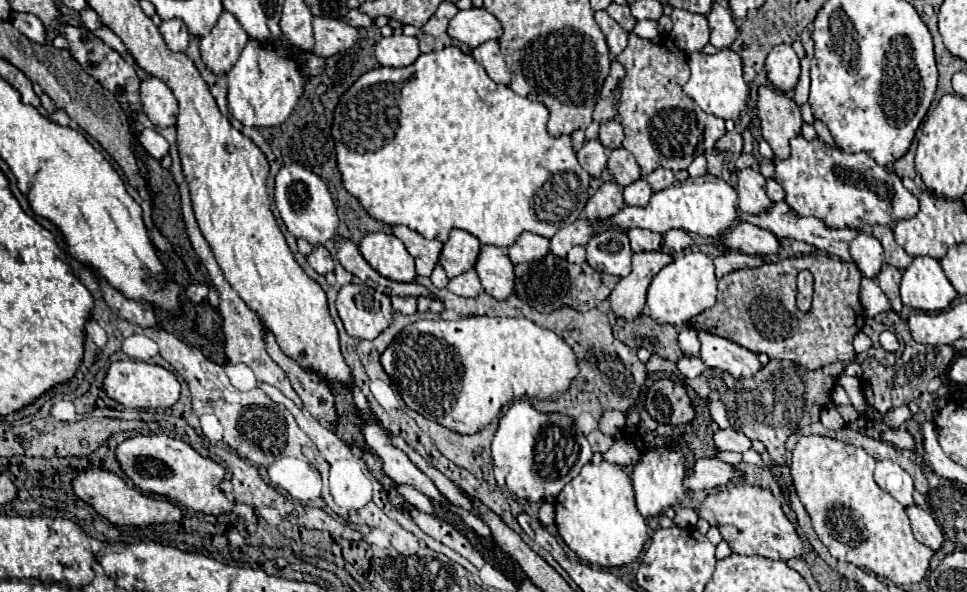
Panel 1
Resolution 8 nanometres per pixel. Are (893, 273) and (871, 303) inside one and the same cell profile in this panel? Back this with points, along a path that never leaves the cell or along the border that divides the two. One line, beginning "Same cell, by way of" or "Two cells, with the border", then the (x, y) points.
Two cells, with the border (876, 279), (879, 288), (881, 288), (883, 294), (888, 298), (888, 303), (890, 303), (890, 309)

